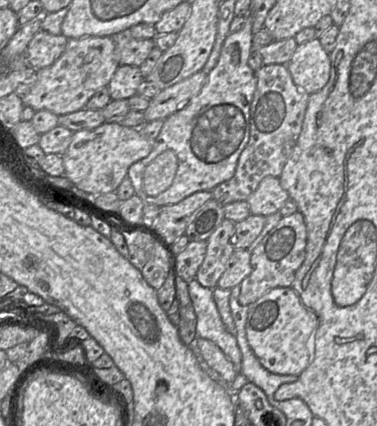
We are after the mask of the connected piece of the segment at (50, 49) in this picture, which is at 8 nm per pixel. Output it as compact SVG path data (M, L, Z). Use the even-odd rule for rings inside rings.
M40 29L26 49L28 65L36 70L52 65L65 51L68 40L62 34L52 35Z

